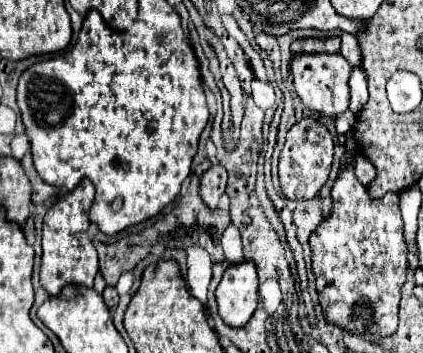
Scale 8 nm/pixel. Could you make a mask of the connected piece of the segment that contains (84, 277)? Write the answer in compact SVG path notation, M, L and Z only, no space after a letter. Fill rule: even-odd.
M83 179L75 191L71 191L67 197L59 199L47 213L45 225L43 225L43 261L41 261L41 273L39 281L43 289L49 295L59 295L59 291L71 283L71 285L83 285L93 287L93 279L99 271L97 265L97 251L93 247L93 241L87 237L89 227L89 207L93 203L93 183L89 179Z

